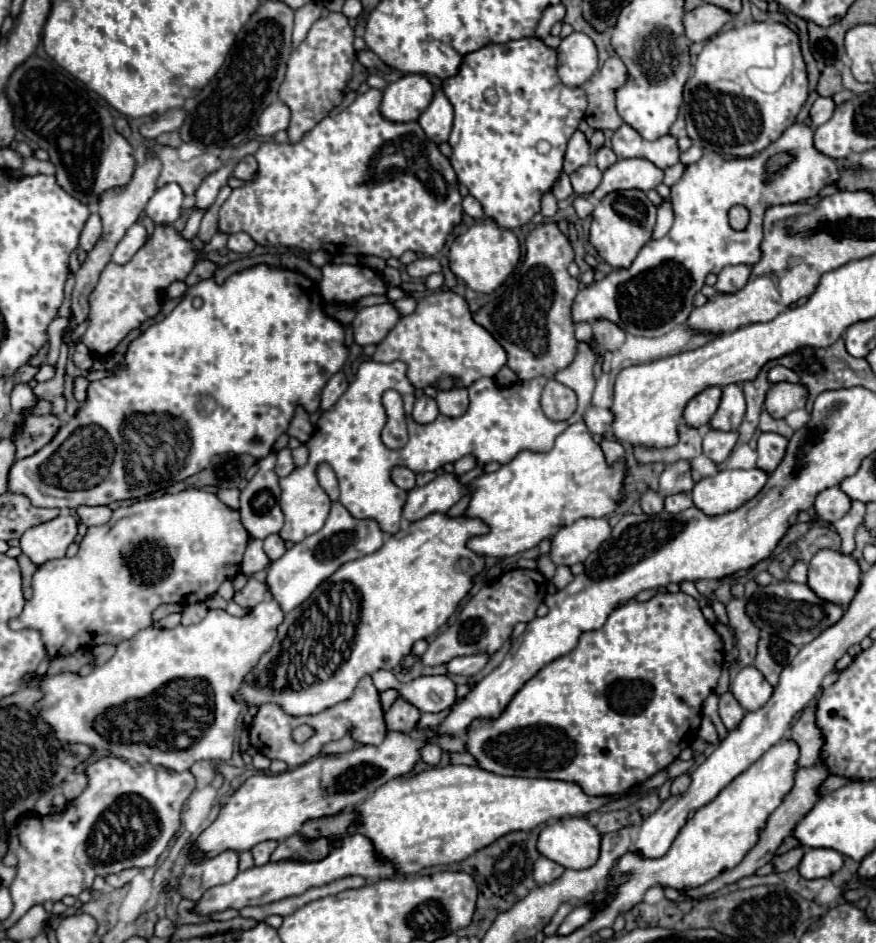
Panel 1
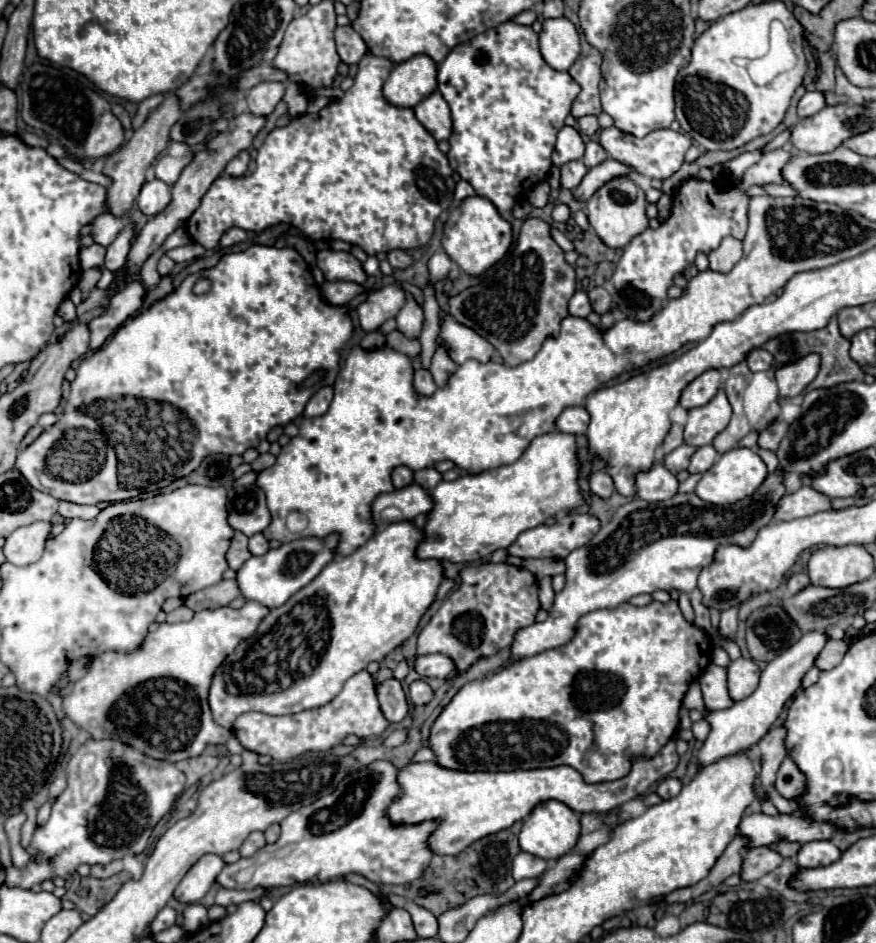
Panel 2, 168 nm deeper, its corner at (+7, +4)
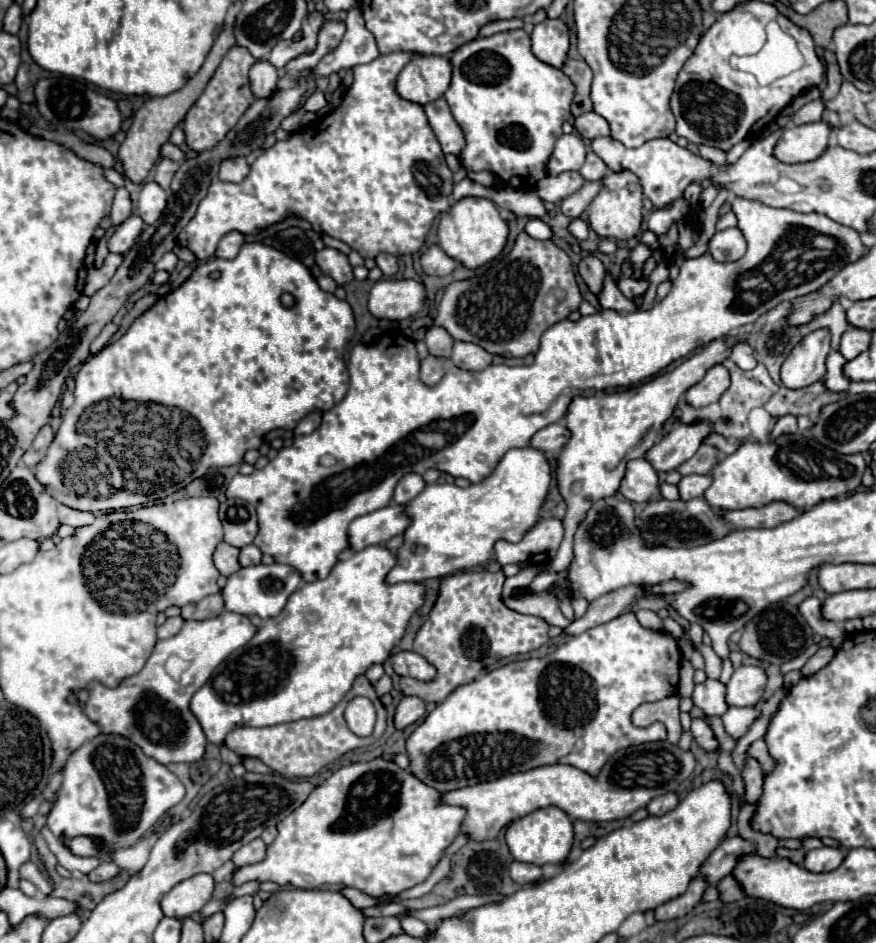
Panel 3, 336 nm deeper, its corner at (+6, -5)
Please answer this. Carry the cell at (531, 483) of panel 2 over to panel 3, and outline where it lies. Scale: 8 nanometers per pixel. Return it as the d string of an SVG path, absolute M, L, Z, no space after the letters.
M525 446L525 450L517 448L507 452L495 472L479 484L467 488L427 484L425 490L405 506L413 522L405 530L405 544L397 550L397 566L387 574L387 582L423 582L485 564L493 556L497 540L521 540L539 522L551 476L553 470L545 452Z

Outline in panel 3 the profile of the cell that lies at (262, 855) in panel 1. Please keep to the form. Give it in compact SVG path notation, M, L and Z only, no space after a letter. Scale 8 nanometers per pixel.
M255 838L255 840L251 840L249 844L245 844L243 848L239 848L239 850L235 852L235 856L233 856L233 864L235 864L235 866L255 864L255 862L263 860L265 850L267 850L265 842L263 842L261 838Z

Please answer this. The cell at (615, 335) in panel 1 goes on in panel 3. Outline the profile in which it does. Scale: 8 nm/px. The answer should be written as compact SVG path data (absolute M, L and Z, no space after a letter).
M587 256L579 262L579 274L585 280L585 284L589 286L589 290L599 296L601 288L603 288L603 278L605 278L605 266L601 264L601 260L597 256Z

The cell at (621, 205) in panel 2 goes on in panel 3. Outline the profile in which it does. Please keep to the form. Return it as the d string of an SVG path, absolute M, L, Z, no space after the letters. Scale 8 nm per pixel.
M619 172L609 174L603 178L603 188L589 204L589 226L597 232L601 238L615 238L615 240L629 240L633 238L643 222L643 192L639 186L639 180L631 172Z

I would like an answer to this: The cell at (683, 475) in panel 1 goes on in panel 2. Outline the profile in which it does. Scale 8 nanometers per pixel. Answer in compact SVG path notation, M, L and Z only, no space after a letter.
M680 445L678 449L674 449L672 453L668 453L668 455L664 457L664 465L676 475L678 471L688 469L690 455L694 455L694 451L696 451L696 447L692 447L692 445Z

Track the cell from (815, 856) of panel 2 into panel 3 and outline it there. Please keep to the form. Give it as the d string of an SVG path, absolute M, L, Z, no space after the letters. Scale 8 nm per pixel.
M821 846L821 848L815 848L815 850L807 852L807 856L805 856L805 868L809 872L831 872L831 870L841 866L843 858L845 856L841 854L839 848Z

